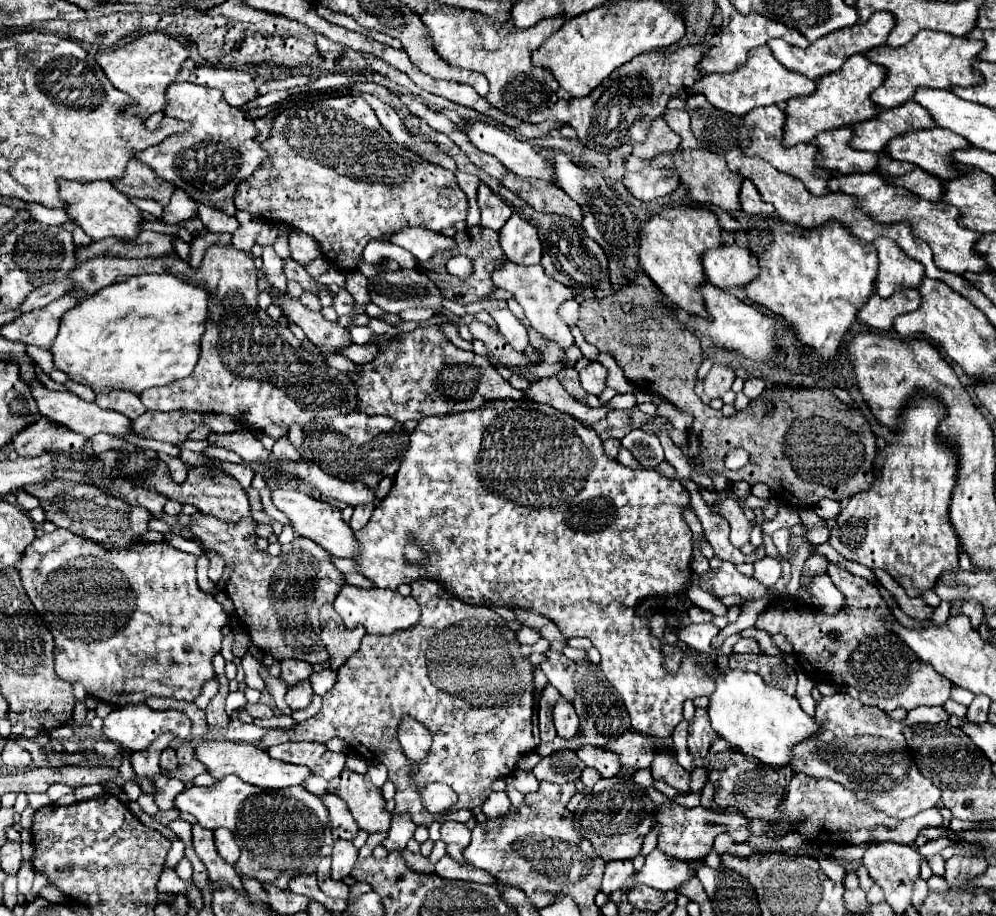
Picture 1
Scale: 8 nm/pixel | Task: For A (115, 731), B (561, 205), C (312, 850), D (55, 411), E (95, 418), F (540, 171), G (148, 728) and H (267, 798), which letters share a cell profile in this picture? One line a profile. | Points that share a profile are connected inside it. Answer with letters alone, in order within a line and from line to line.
A G
B
C H
D E
F

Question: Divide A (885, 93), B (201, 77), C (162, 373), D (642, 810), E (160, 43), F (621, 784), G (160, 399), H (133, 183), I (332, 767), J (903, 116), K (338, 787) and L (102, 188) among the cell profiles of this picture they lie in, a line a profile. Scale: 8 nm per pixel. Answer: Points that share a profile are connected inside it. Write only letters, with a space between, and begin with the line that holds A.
A
B
C
D F
E
G
H
I
J
K
L

